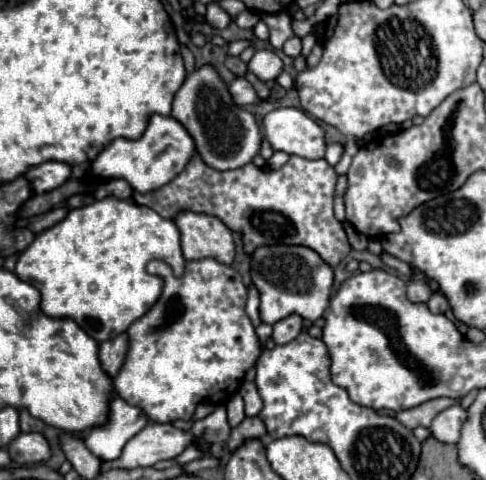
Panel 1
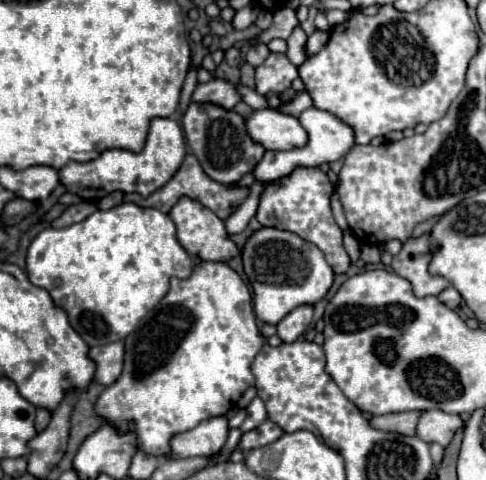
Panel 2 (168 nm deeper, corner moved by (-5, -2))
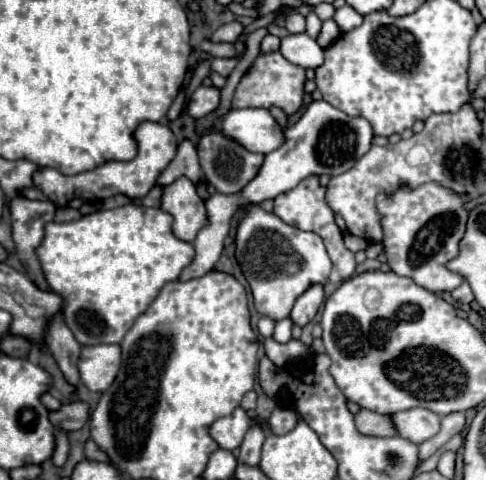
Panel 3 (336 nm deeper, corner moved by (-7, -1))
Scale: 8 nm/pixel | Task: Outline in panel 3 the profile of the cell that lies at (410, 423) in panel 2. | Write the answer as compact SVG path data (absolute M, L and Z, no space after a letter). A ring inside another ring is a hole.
M360 409L354 415L354 423L362 435L370 435L370 437L392 437L392 435L396 435L396 429L390 423L388 415Z

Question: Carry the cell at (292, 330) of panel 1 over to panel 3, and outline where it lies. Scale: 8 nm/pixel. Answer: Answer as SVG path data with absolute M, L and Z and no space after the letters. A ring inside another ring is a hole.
M314 283L312 287L308 287L308 291L304 291L304 293L296 299L294 309L292 309L292 313L290 313L292 321L294 321L296 325L304 327L306 323L310 323L310 321L316 317L322 301L324 301L324 285Z

